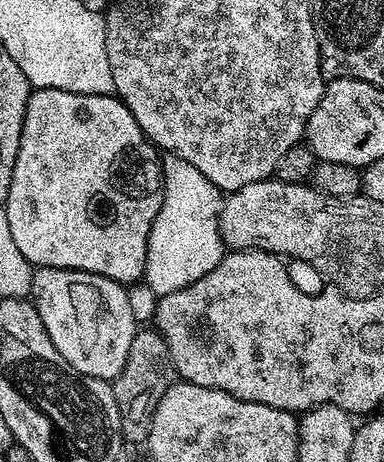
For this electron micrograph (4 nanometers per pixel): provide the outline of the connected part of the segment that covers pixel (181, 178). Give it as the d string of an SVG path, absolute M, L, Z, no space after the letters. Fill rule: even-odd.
M169 154L162 161L162 205L148 234L145 283L158 298L192 286L196 278L204 278L208 270L216 270L222 261L224 245L218 215L222 209L223 193L192 162Z

